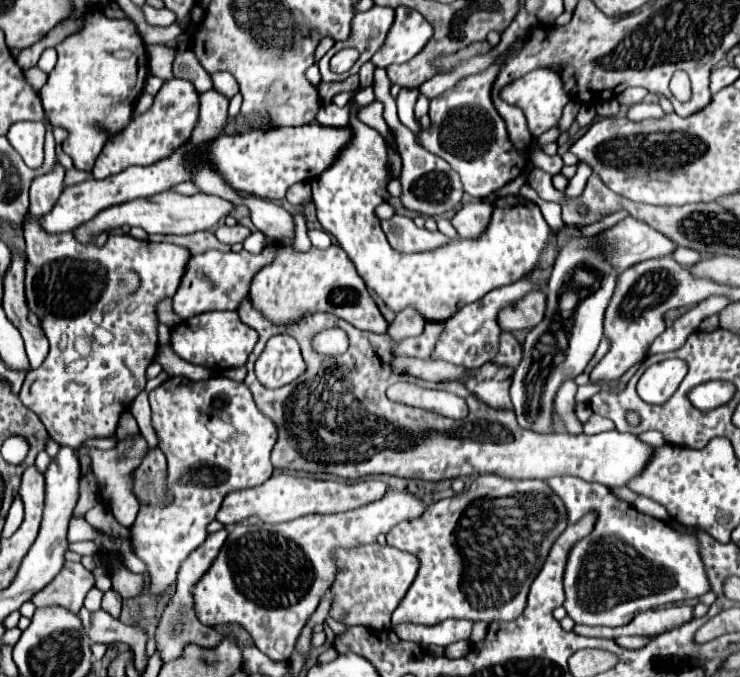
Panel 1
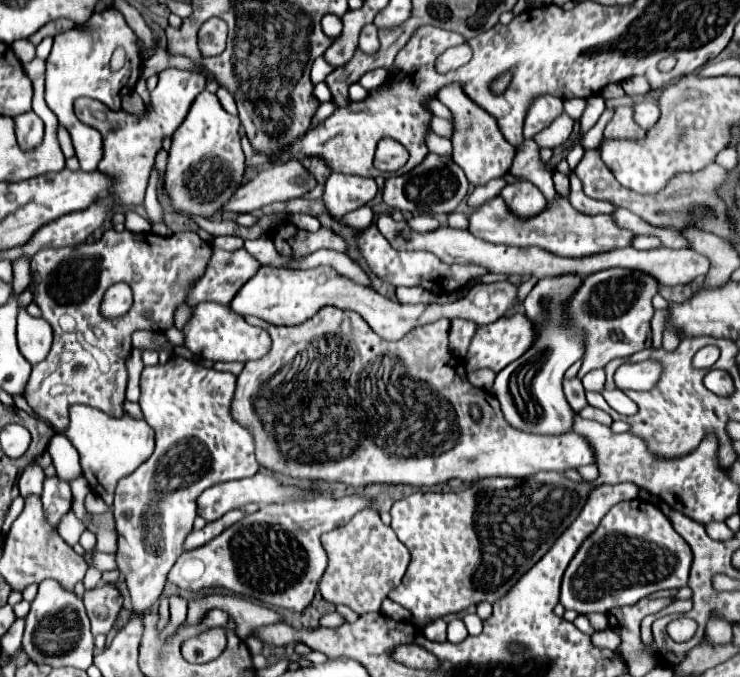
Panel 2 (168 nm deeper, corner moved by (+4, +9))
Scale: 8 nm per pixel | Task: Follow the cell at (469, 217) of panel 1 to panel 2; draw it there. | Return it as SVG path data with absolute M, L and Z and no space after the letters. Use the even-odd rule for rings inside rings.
M493 197L469 213L469 231L487 243L505 243L515 247L537 245L561 257L591 257L597 253L607 253L611 249L629 247L635 237L633 231L619 227L613 215L579 213L571 207L571 203L565 197L559 197L553 205L545 209L545 213L541 213L541 217L533 217L533 221L517 221L505 209L501 197Z

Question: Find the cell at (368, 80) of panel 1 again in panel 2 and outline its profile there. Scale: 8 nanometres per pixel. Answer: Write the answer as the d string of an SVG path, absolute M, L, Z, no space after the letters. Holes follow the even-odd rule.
M373 69L373 71L365 73L357 83L359 83L359 85L363 85L367 91L371 91L371 89L375 89L375 87L383 85L387 79L389 79L389 73L387 73L385 69Z

